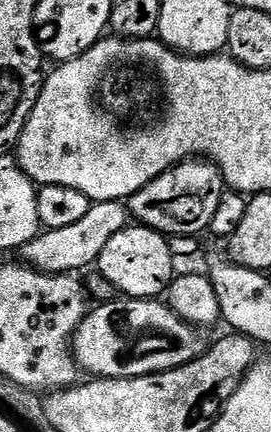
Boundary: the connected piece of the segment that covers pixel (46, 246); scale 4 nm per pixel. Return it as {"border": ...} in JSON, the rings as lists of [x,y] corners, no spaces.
{"border":[[[123,201],[118,202],[93,202],[90,212],[86,212],[86,216],[82,216],[82,220],[69,224],[67,228],[54,228],[53,230],[44,230],[36,235],[34,240],[30,240],[25,246],[20,247],[19,257],[24,258],[23,261],[27,265],[35,266],[44,274],[74,274],[84,272],[87,266],[95,267],[100,261],[100,253],[102,248],[106,248],[106,244],[110,244],[111,238],[118,236],[118,232],[122,232],[130,224],[130,215],[127,205]]]}

